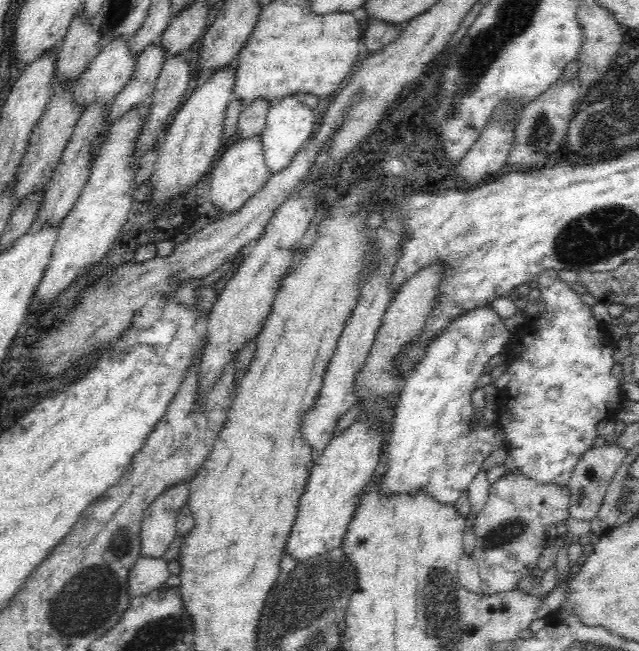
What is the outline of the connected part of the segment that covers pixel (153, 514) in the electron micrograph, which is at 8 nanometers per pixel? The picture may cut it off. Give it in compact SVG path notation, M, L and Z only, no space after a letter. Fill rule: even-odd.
M182 481L154 499L143 512L140 529L140 556L162 558L177 538L177 516L188 503L191 481Z

